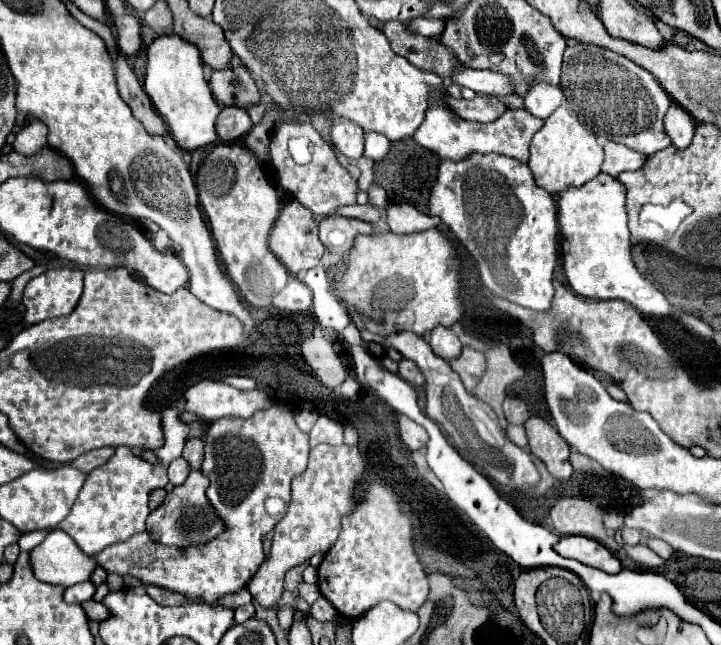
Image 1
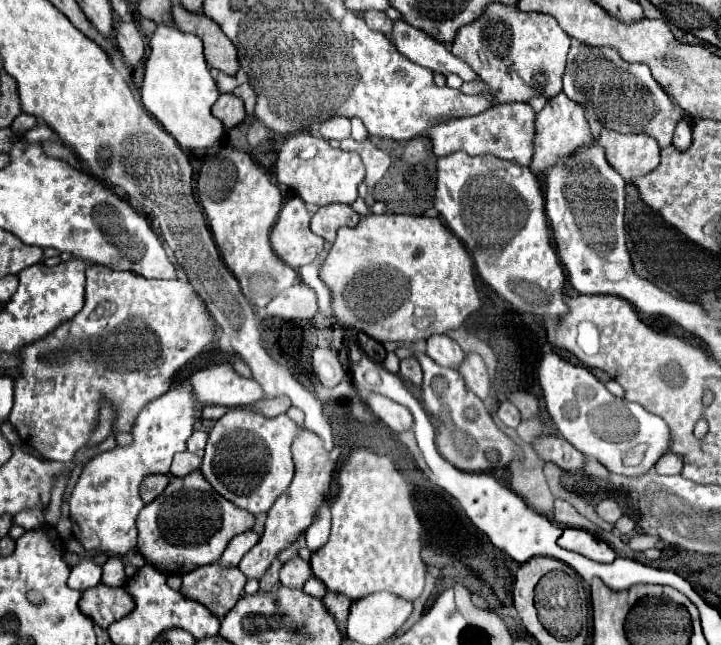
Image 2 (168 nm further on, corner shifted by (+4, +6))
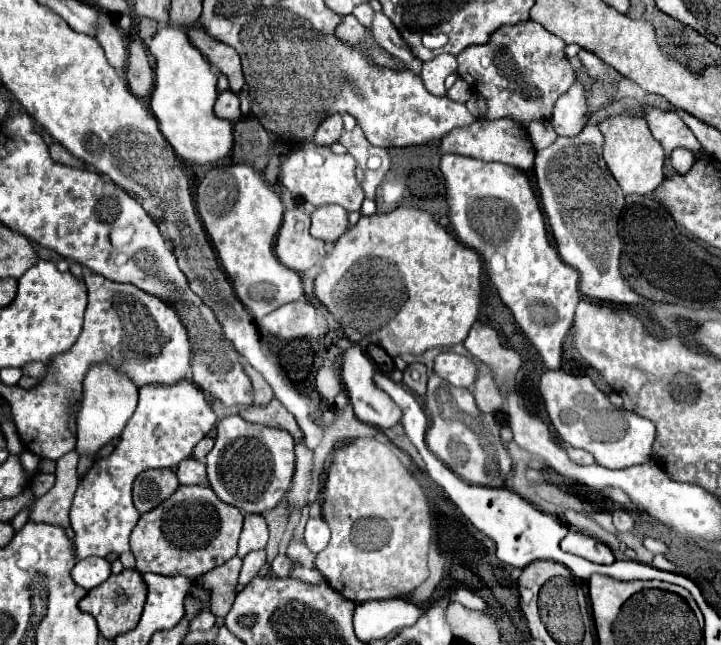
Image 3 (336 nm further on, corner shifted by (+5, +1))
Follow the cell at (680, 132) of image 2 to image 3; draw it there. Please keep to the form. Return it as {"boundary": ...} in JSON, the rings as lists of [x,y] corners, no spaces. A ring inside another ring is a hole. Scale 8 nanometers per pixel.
{"boundary":[[[674,149],[672,151],[672,165],[678,173],[688,173],[690,167],[694,165],[696,157],[692,155],[692,151],[684,151],[684,149]]]}

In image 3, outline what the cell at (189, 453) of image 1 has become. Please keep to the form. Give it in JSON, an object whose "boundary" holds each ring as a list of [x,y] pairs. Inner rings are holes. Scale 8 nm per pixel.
{"boundary":[[[204,437],[196,447],[194,447],[194,457],[198,459],[198,461],[204,461],[206,459],[206,455],[208,455],[208,451],[214,447],[214,439],[212,437]]]}

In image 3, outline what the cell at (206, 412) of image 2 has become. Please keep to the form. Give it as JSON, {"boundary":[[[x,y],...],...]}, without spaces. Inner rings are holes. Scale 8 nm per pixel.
{"boundary":[[[274,399],[270,405],[266,407],[246,407],[240,411],[242,419],[246,421],[252,421],[252,423],[260,423],[260,425],[266,425],[266,427],[278,427],[278,429],[286,429],[296,443],[300,443],[304,439],[304,433],[300,431],[296,419],[286,411],[286,407]]]}

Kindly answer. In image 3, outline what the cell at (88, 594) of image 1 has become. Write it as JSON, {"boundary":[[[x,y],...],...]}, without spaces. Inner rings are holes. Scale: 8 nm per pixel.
{"boundary":[[[88,557],[88,559],[82,559],[74,565],[72,569],[72,579],[84,587],[84,589],[94,589],[98,587],[100,583],[104,583],[108,577],[110,577],[110,563],[102,557]]]}

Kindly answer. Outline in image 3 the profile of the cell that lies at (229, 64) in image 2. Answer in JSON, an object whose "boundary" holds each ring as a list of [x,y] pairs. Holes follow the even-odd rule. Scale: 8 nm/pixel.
{"boundary":[[[192,27],[190,33],[190,43],[196,45],[200,49],[202,55],[206,55],[206,59],[228,77],[230,81],[230,89],[234,93],[240,93],[240,89],[244,87],[244,75],[242,75],[242,65],[240,65],[240,55],[236,53],[234,47],[212,39],[208,33],[204,33],[202,27]]]}

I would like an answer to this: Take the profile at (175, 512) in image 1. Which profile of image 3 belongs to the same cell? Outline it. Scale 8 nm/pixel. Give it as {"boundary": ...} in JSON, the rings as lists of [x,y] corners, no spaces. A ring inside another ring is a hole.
{"boundary":[[[182,485],[168,503],[142,515],[132,529],[130,551],[136,557],[136,569],[140,573],[184,575],[190,581],[196,581],[200,575],[224,565],[236,555],[242,523],[244,513],[234,505],[220,501],[210,487]]]}

